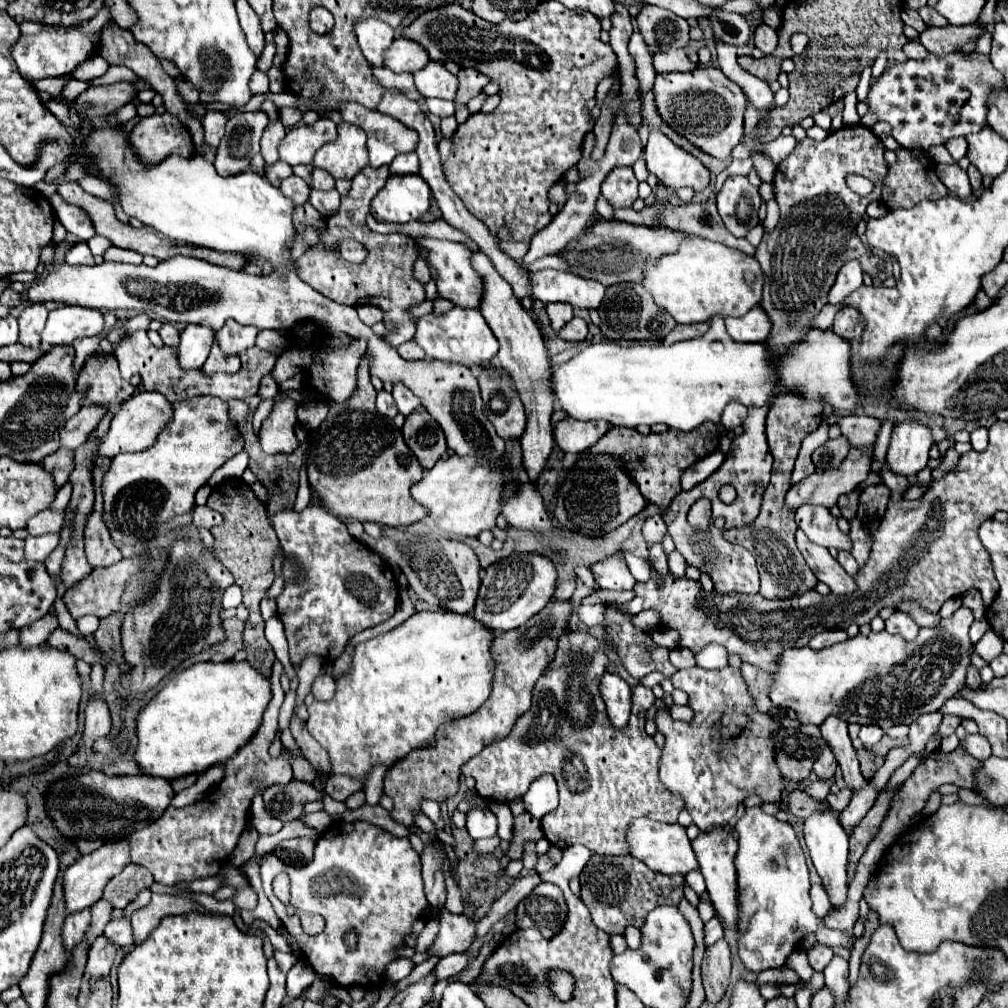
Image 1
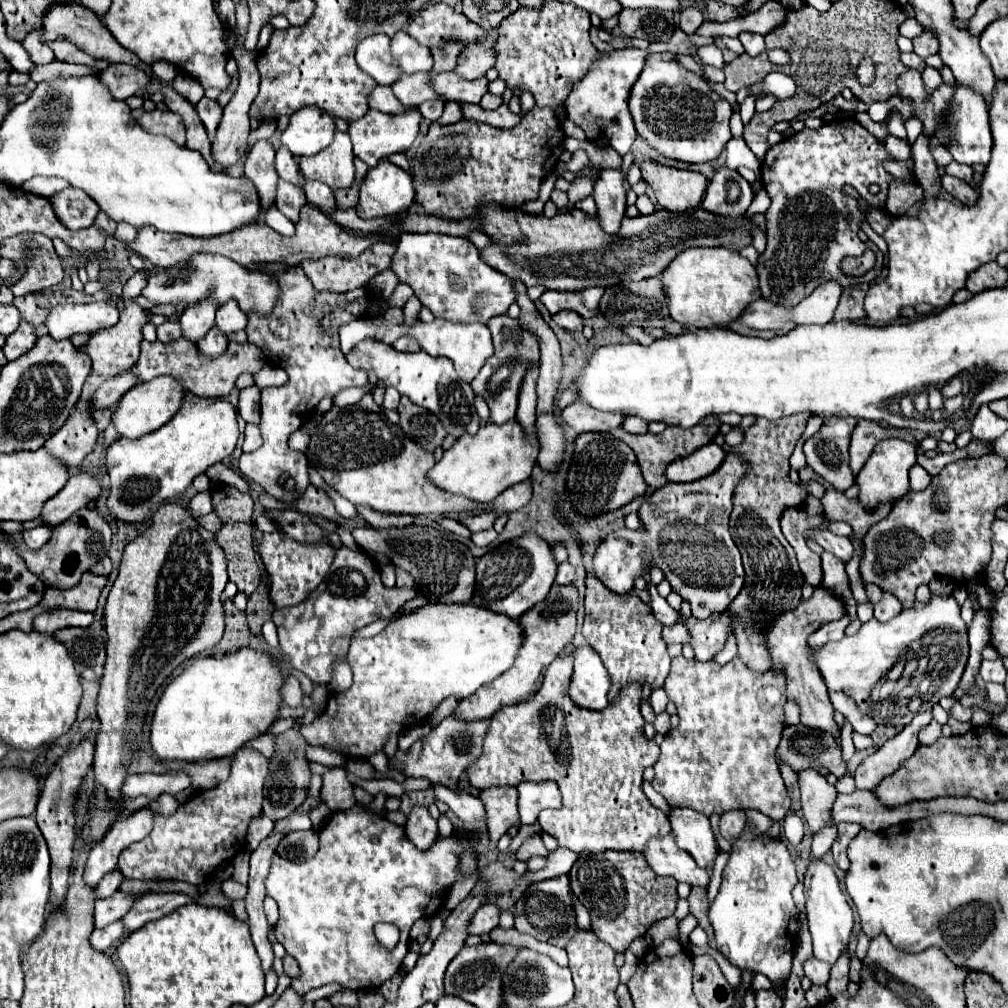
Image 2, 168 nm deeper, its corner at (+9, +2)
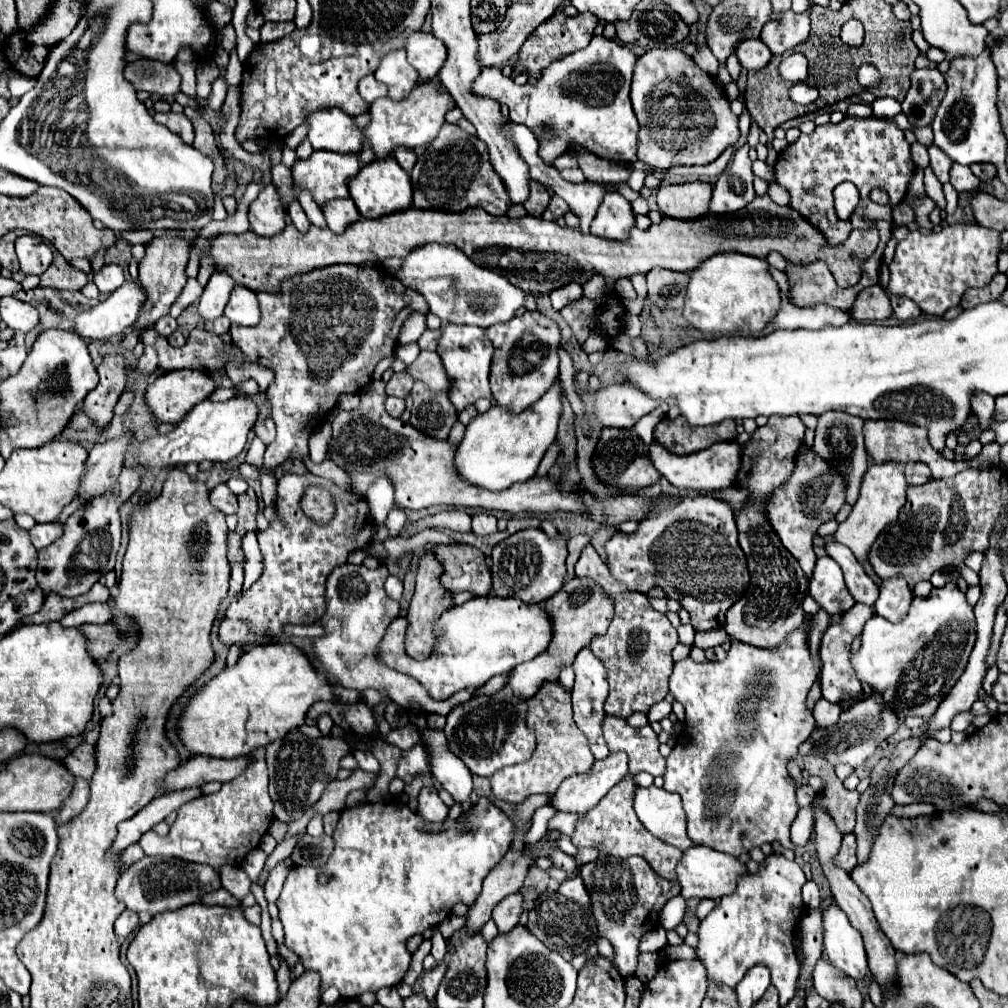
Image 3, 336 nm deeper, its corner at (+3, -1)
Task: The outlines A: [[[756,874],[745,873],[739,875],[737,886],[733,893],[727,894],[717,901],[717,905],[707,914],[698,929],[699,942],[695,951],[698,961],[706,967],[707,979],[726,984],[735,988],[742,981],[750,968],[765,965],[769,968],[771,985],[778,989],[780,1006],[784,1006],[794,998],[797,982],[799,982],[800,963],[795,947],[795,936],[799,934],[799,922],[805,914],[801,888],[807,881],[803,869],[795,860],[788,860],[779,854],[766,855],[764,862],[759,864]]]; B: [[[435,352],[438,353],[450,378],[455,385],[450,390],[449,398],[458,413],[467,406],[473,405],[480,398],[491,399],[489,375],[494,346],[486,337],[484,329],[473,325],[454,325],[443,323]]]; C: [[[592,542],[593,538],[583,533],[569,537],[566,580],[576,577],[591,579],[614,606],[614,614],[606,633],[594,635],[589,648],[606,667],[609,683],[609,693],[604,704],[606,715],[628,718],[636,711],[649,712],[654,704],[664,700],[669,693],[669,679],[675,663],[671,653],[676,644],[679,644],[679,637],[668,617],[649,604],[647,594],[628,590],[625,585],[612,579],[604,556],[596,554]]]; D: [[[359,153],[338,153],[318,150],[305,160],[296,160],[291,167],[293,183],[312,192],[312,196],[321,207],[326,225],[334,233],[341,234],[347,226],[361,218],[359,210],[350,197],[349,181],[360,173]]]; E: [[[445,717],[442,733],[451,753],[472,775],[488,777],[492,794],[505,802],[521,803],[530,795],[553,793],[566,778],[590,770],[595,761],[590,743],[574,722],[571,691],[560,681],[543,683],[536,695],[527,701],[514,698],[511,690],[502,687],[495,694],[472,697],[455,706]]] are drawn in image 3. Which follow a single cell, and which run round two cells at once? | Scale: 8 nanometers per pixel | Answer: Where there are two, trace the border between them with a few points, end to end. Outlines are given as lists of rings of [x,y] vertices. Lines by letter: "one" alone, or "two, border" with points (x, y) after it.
A: one
B: one
C: two, border (591, 543), (589, 542), (581, 550), (575, 562), (574, 572), (577, 576)
D: two, border (350, 197), (329, 200), (321, 207)
E: two, border (527, 701), (524, 723), (535, 738), (531, 756), (525, 761), (505, 765), (488, 777)

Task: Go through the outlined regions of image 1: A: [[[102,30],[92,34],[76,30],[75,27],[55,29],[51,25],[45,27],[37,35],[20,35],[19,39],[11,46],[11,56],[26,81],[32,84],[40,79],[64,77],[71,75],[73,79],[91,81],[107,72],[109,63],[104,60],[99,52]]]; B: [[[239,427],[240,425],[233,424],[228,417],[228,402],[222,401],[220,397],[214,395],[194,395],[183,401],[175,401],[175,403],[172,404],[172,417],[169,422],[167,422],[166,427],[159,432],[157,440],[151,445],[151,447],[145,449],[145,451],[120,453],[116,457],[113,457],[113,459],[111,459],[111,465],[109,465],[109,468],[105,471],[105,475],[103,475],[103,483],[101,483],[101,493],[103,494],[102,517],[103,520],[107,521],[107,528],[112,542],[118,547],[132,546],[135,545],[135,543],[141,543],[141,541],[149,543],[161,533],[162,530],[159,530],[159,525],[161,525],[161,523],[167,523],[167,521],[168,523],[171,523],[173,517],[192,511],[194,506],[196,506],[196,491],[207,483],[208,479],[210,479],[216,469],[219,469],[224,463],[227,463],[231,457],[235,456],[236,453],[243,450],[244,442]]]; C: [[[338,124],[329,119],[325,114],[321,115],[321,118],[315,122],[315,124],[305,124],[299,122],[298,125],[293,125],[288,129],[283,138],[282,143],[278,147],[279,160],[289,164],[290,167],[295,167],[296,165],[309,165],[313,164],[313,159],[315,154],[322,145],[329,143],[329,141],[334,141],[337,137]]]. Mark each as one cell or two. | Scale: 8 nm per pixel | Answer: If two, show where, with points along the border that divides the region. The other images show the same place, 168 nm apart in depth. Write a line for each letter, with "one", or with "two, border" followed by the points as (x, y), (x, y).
A: two, border (97, 54), (95, 53), (81, 62), (70, 74)
B: one
C: one

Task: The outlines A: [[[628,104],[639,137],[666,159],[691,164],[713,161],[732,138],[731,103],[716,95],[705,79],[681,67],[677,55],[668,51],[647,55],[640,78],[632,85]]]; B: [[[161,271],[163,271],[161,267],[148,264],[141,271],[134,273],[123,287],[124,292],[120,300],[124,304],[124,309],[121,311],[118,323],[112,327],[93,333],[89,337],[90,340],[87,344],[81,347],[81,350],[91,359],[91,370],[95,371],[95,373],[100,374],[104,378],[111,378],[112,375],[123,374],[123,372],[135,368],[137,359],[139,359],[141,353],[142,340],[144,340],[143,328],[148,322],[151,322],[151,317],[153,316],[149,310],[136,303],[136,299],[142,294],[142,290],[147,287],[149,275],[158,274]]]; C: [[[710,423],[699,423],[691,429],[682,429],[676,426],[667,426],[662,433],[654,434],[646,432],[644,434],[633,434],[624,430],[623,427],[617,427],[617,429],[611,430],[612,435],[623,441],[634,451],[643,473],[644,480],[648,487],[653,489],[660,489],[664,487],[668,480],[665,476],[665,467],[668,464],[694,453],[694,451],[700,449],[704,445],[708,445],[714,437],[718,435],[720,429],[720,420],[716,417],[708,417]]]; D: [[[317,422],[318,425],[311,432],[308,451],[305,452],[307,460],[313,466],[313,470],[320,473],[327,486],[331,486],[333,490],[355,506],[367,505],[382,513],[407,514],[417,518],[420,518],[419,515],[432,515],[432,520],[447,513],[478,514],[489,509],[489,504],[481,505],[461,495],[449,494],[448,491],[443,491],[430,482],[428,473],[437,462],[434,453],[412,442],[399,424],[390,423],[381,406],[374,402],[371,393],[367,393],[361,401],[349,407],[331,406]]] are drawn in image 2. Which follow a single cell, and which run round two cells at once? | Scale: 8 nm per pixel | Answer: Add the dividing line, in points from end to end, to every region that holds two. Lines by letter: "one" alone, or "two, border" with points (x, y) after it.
A: one
B: one
C: one
D: one

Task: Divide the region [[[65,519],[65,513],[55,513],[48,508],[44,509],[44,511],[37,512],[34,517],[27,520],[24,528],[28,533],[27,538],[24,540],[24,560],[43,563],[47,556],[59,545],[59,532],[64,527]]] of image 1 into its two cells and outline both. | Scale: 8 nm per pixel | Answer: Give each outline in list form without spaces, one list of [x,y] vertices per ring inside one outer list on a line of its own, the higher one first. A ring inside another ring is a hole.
[[[48,508],[37,512],[34,517],[27,520],[24,529],[27,531],[28,536],[32,537],[40,537],[41,535],[52,533],[59,534],[62,527],[64,527],[65,519],[65,513],[55,513]]]
[[[45,534],[40,537],[27,536],[24,540],[24,560],[43,563],[59,545],[59,534]]]

